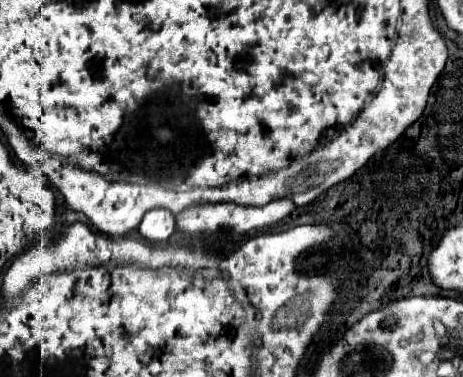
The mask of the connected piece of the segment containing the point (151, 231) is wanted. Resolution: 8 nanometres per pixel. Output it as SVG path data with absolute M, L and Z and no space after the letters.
M167 209L149 211L139 225L141 237L145 237L151 243L167 243L173 231L175 231L175 217L169 215Z

